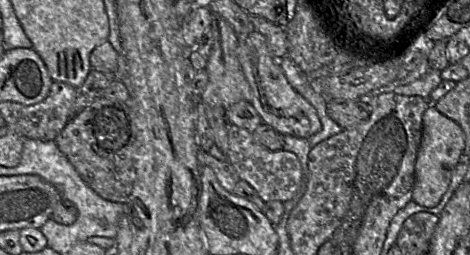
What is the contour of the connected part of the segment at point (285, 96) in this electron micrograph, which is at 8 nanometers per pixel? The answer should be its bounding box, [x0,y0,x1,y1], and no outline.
[238,31,321,139]

